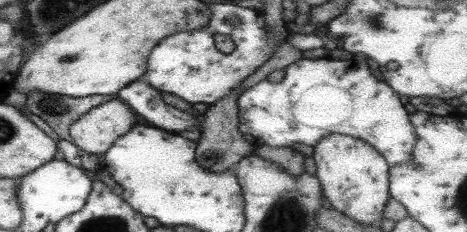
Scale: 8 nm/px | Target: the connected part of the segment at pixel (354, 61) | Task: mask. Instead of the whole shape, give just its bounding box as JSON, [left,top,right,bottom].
[236,56,415,168]

